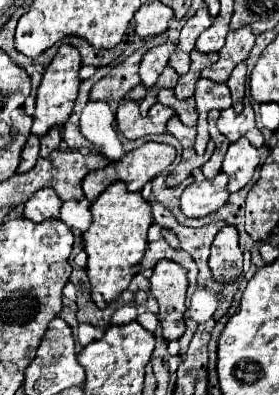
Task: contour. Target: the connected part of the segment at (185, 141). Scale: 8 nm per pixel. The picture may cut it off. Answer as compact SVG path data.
M173 116L173 118L167 122L167 132L173 134L173 136L183 144L183 150L193 148L193 142L195 142L195 128L189 128L189 126L185 126L183 122L179 122L177 116Z

